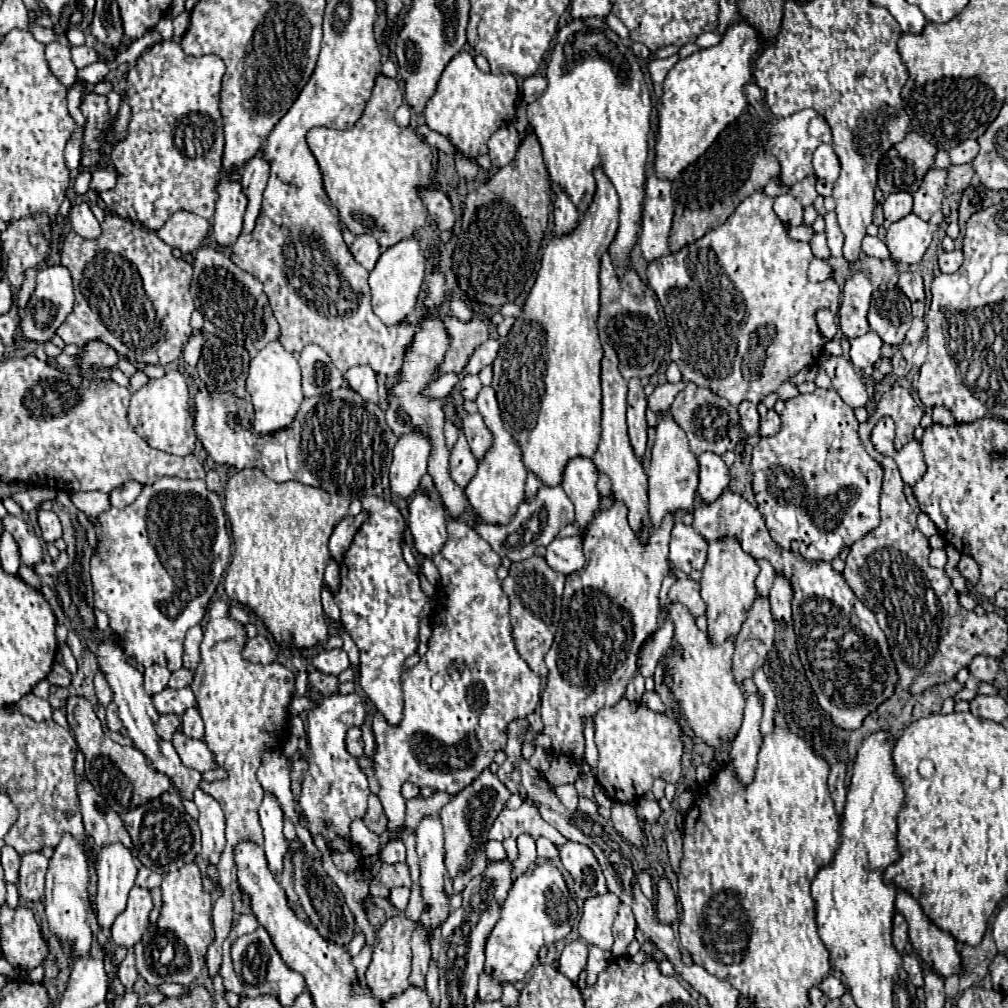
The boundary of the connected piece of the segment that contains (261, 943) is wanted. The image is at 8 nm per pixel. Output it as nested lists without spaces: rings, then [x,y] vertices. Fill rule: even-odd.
[[[257,928],[251,934],[239,936],[233,944],[231,944],[231,960],[233,960],[233,968],[237,972],[237,978],[241,978],[243,988],[245,988],[245,996],[261,996],[261,994],[271,994],[275,996],[283,1006],[291,1006],[295,1002],[295,998],[305,990],[305,978],[291,970],[281,954],[277,952],[277,948],[271,942],[271,936],[265,928]]]

